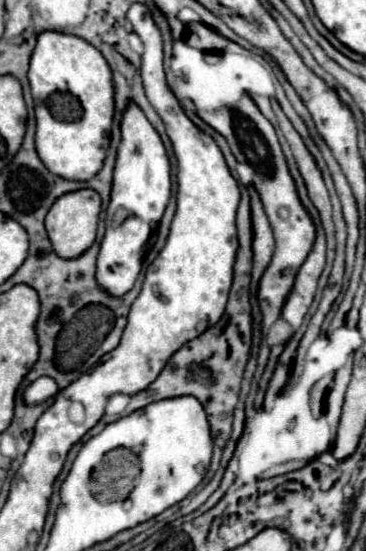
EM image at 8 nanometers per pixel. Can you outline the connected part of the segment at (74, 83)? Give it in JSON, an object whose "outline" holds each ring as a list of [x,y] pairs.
{"outline":[[[42,32],[30,60],[28,80],[38,118],[36,150],[44,166],[66,180],[94,178],[106,158],[114,118],[114,82],[106,58],[78,36]]]}

